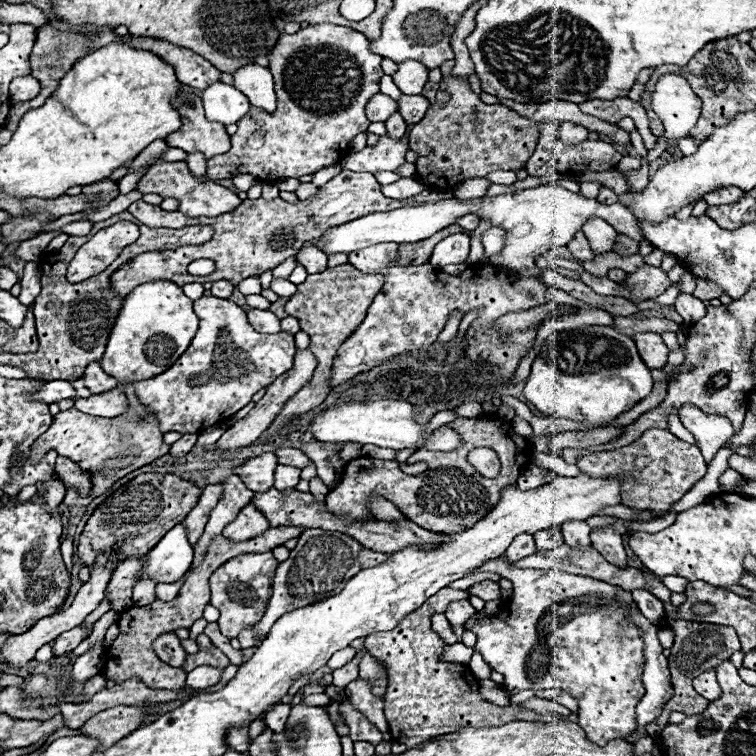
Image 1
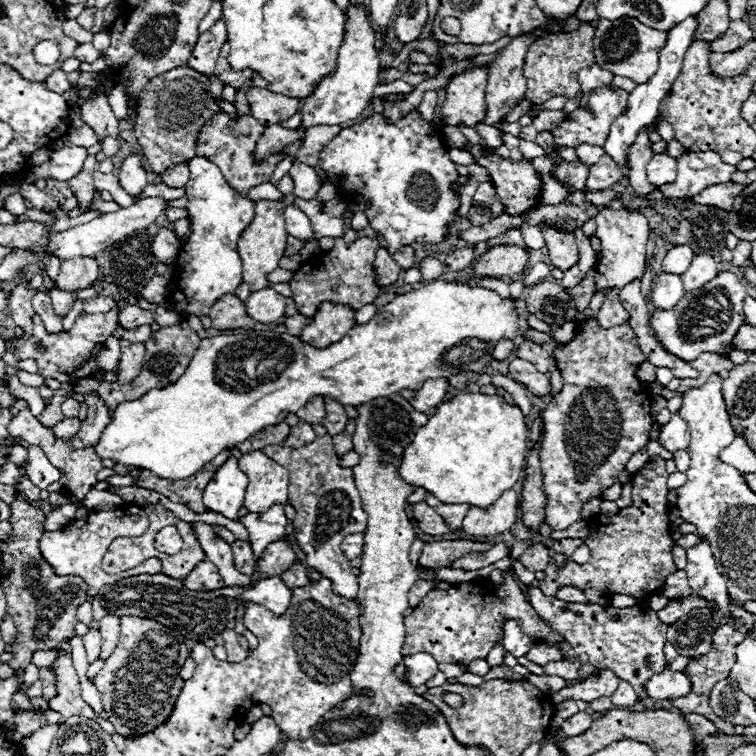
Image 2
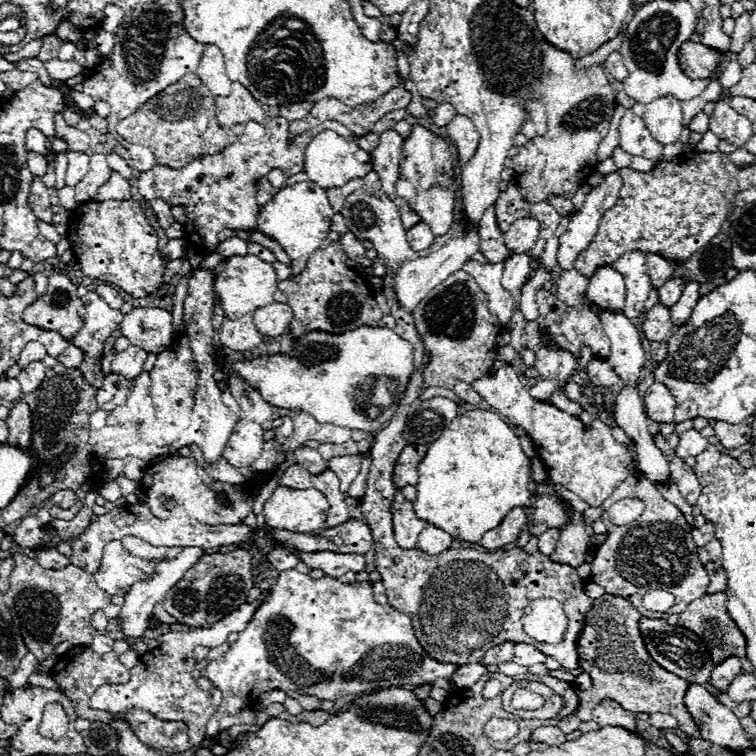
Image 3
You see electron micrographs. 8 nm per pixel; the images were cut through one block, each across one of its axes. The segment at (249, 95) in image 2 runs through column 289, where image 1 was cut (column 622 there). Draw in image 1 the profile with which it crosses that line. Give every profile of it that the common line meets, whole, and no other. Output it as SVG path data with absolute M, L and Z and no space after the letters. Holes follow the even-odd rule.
M614 98L614 100L586 100L580 104L580 110L584 114L592 114L600 120L606 120L606 122L620 122L624 116L630 116L636 126L638 126L638 132L642 134L642 140L644 140L644 146L648 150L652 150L656 146L656 136L652 136L650 128L648 128L648 116L646 116L646 110L638 104L638 102L632 102L630 98Z

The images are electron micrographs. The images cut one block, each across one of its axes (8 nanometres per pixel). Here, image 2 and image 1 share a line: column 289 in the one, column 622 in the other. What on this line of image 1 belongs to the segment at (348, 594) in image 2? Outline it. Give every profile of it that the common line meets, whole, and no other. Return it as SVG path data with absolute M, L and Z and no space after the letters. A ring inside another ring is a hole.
M662 428L646 430L640 440L616 450L582 454L576 460L576 466L592 476L614 476L628 468L632 478L628 478L628 482L622 486L622 504L634 510L654 512L666 512L670 504L680 500L708 470L708 464L704 462L698 446L684 442Z

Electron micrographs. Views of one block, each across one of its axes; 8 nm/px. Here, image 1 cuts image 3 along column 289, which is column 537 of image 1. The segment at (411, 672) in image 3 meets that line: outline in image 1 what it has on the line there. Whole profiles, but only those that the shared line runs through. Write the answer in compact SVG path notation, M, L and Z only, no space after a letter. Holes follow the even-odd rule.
M492 560L475 569L478 572L494 572L507 578L514 586L514 596L500 606L494 616L476 614L464 628L478 634L474 650L478 650L492 670L504 676L504 690L508 696L520 690L544 690L562 688L578 700L578 720L590 742L604 746L608 740L626 738L636 728L636 704L644 696L642 686L642 638L636 626L626 620L626 612L616 600L616 588L608 582L588 576L576 576L562 570L522 570L503 560ZM576 606L592 606L586 612L576 614Z

